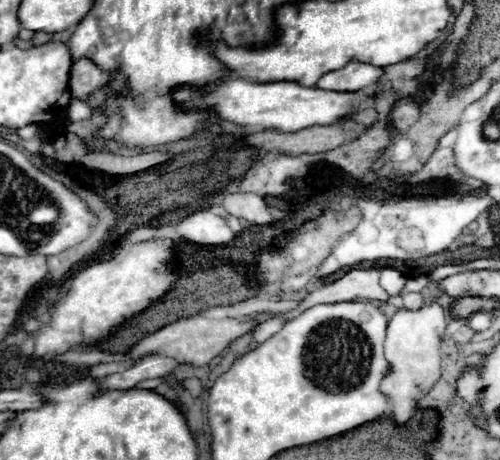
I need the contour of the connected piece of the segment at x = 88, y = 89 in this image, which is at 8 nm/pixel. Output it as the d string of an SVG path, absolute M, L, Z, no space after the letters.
M79 58L71 66L71 96L83 102L89 102L91 94L97 88L103 88L111 82L113 74L99 68L89 58Z

